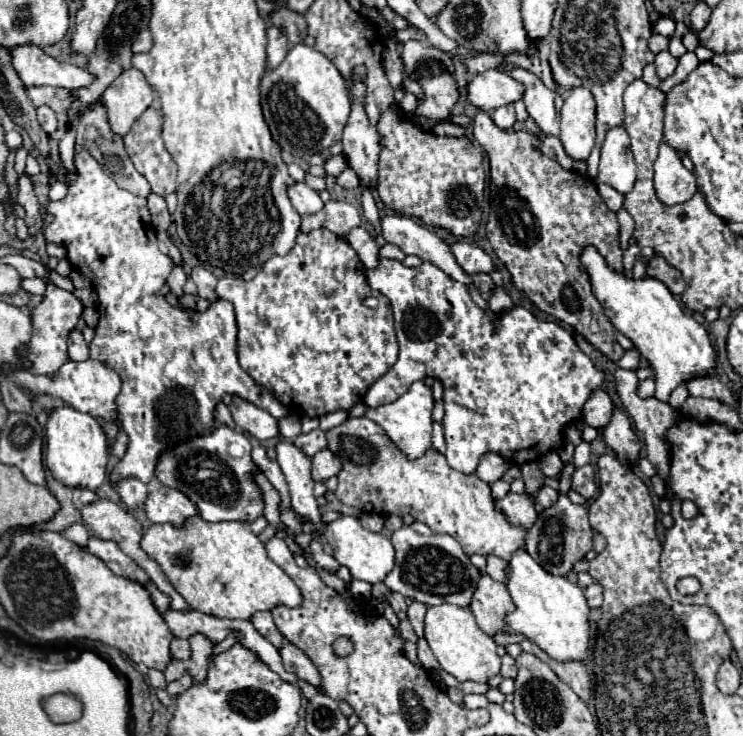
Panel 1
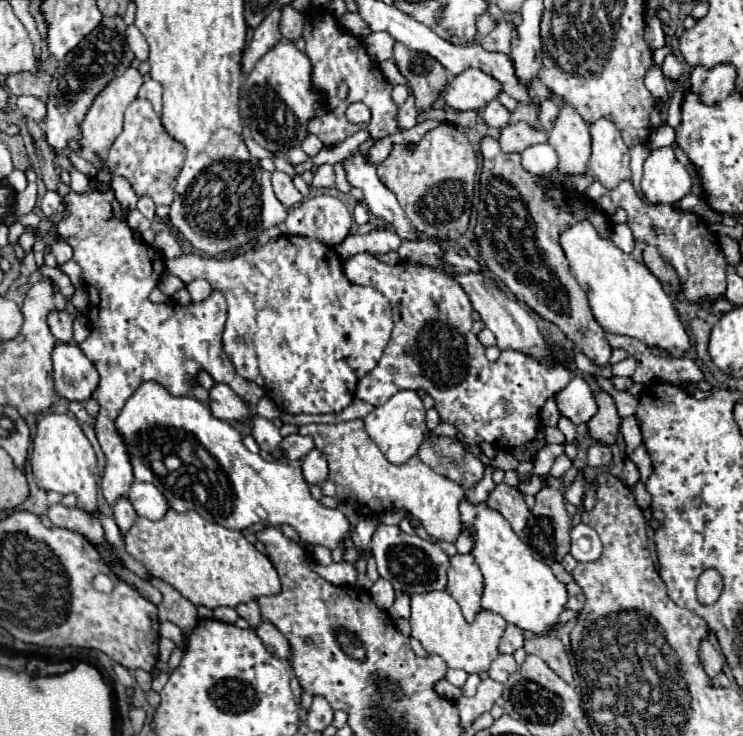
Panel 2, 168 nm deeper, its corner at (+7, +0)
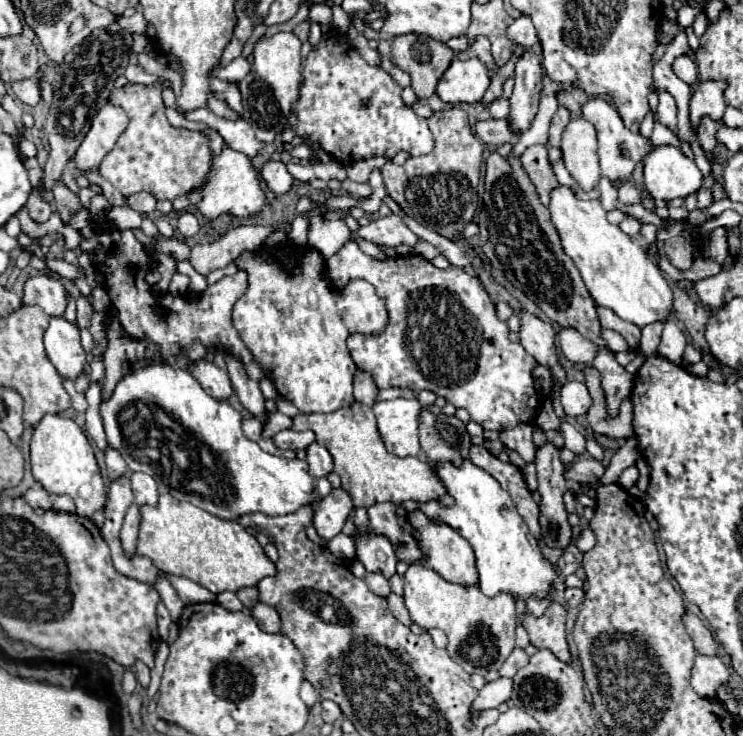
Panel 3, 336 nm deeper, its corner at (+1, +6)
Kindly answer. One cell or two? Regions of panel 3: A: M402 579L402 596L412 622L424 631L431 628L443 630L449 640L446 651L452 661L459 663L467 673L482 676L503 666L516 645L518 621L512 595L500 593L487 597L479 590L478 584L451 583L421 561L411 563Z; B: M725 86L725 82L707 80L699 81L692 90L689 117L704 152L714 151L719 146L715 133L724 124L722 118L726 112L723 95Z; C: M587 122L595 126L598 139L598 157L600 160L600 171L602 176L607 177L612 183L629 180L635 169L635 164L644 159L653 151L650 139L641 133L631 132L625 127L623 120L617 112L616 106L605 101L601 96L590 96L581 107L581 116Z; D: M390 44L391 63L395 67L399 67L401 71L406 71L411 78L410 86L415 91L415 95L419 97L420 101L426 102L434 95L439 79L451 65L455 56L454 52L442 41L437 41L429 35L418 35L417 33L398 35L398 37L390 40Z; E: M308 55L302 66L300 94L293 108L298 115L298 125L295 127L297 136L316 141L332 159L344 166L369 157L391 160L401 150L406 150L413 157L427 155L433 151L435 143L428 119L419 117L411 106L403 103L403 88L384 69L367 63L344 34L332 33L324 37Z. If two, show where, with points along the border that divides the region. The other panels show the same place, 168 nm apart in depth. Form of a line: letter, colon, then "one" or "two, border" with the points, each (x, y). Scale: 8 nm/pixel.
A: one
B: two, border (721, 120), (705, 117), (695, 127)
C: one
D: one
E: one

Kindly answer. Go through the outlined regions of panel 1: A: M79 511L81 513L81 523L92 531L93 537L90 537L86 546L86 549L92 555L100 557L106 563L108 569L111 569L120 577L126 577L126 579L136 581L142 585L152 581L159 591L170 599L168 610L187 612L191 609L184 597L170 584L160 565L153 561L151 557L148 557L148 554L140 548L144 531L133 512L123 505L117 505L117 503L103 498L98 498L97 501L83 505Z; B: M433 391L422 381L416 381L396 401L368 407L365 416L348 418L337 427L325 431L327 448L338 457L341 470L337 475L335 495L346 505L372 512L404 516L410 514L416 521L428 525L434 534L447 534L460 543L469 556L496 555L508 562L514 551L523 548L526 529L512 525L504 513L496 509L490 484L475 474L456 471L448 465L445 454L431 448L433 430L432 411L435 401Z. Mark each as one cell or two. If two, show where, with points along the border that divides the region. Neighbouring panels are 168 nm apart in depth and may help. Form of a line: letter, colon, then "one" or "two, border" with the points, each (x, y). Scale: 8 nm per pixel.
A: two, border (93, 537), (112, 540), (144, 571), (149, 580)
B: two, border (365, 415), (373, 420), (408, 458), (418, 458), (430, 448)

